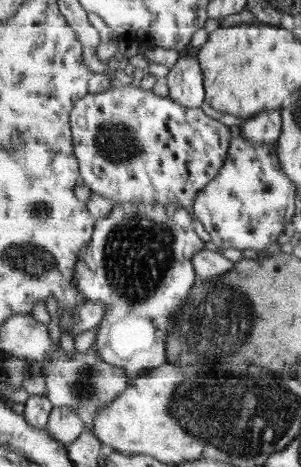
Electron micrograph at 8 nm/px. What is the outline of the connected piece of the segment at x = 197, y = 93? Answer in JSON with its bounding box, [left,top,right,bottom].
[167,54,205,109]

